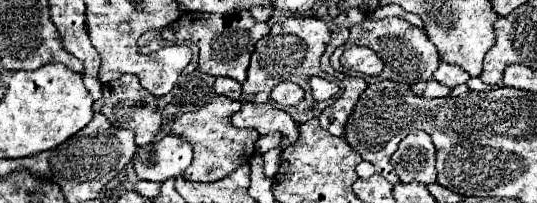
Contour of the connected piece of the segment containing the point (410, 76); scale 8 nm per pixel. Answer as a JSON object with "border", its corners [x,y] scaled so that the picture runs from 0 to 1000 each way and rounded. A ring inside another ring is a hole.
{"border":[[[682,84],[670,123],[659,123],[652,143],[652,182],[648,182],[644,222],[629,232],[618,271],[618,330],[622,340],[629,340],[637,261],[659,222],[685,232],[685,241],[700,251],[704,281],[715,300],[715,360],[708,389],[726,389],[734,409],[771,419],[775,399],[801,399],[804,360],[816,340],[816,310],[819,310],[816,251],[801,212],[790,143],[778,143],[778,133],[771,133],[760,103],[741,94],[741,84],[723,84],[723,94],[708,94],[708,103],[693,103]]]}

